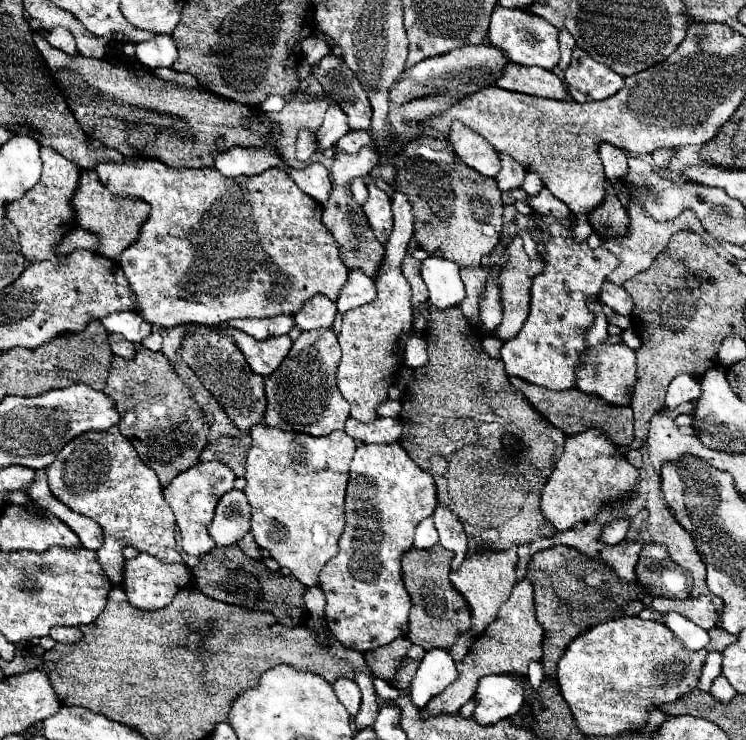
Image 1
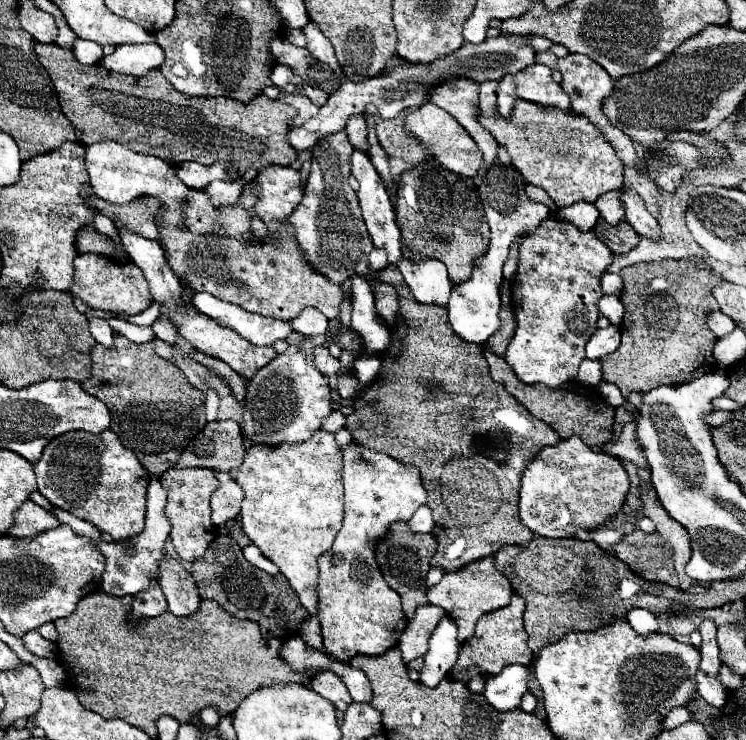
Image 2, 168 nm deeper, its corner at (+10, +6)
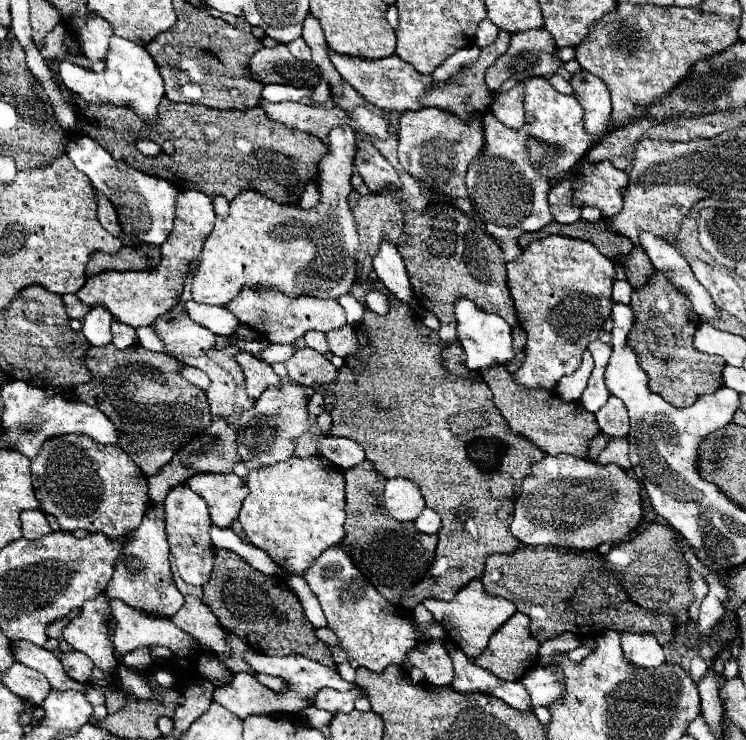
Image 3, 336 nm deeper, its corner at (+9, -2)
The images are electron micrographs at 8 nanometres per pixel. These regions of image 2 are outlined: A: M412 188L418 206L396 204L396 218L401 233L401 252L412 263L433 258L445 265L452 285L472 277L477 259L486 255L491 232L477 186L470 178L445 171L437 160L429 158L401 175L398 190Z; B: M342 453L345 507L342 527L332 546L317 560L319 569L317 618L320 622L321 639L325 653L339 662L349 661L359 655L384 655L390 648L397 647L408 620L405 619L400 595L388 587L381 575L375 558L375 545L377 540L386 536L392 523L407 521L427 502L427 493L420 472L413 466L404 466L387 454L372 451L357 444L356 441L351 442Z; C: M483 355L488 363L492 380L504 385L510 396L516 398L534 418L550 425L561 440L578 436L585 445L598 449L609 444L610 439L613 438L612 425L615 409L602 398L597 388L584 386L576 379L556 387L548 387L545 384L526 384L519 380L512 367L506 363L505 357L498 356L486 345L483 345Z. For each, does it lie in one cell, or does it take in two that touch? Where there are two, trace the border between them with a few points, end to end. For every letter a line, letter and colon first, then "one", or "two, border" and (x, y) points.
A: one
B: one
C: one

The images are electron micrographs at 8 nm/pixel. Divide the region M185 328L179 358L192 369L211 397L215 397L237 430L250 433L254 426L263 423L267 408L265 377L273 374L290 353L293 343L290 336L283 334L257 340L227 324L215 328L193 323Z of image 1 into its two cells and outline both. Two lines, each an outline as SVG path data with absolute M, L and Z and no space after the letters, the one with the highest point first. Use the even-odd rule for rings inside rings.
M187 324L185 328L179 358L192 369L211 397L215 397L217 405L223 408L237 430L250 433L264 420L267 408L265 377L250 369L242 350L229 334L203 324Z
M227 324L216 329L232 336L246 357L250 369L264 377L273 374L292 349L293 342L288 334L257 340L254 336L242 333L242 330L231 328Z

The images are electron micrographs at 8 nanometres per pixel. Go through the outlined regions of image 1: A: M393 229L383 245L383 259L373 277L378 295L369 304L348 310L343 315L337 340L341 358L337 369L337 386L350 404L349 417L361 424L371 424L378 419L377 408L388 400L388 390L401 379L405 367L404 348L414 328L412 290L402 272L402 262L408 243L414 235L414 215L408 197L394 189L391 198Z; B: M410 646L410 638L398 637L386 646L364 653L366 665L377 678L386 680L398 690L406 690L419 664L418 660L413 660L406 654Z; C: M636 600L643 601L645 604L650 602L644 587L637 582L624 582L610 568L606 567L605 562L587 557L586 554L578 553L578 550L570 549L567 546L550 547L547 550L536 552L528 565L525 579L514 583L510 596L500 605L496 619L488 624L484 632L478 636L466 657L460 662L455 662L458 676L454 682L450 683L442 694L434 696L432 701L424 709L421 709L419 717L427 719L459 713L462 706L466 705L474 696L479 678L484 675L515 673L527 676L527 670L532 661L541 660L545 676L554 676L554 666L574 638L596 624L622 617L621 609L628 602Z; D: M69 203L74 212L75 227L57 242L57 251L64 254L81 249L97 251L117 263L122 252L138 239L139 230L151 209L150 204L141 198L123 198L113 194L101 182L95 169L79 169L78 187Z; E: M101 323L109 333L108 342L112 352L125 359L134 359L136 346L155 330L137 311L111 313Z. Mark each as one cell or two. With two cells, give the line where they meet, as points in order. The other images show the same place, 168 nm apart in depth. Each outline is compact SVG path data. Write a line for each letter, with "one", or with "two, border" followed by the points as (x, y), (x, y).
A: one
B: two, border (407, 655), (399, 661), (399, 666), (394, 672), (391, 681), (392, 683)
C: two, border (525, 579), (531, 583), (535, 604), (535, 618), (543, 628), (541, 659)
D: two, border (75, 227), (85, 229), (97, 238), (97, 250)
E: two, border (109, 333), (120, 333), (135, 346)

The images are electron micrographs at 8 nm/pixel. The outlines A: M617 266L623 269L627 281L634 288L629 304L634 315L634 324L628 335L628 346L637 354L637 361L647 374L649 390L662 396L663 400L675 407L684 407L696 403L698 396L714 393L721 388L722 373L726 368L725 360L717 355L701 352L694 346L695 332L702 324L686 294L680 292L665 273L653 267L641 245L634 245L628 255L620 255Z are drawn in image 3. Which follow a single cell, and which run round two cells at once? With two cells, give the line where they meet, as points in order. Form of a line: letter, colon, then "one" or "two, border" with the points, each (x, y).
A: two, border (655, 269), (641, 287), (634, 289)

